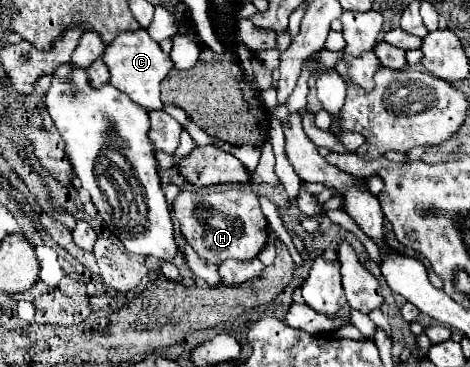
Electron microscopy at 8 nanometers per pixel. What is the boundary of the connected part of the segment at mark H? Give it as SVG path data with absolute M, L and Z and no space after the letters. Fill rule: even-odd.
M251 187L223 189L219 193L213 193L213 197L193 191L181 191L181 195L173 203L173 211L179 221L181 235L189 241L189 245L201 259L213 265L221 265L225 259L249 261L257 257L269 237L267 219L261 213L257 193Z

